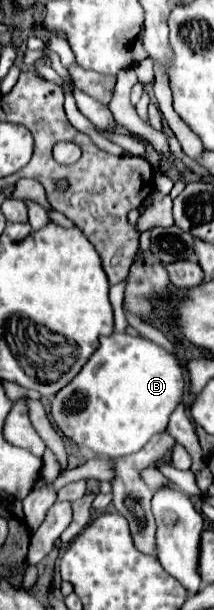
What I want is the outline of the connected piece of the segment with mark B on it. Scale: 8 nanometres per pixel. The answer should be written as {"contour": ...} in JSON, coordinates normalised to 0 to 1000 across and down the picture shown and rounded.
{"contour":[[[533,543],[523,549],[477,549],[467,552],[467,569],[430,579],[430,589],[411,589],[411,595],[383,602],[383,608],[336,621],[336,628],[318,628],[299,638],[271,641],[271,648],[252,651],[243,657],[243,684],[262,690],[262,697],[280,700],[280,707],[327,716],[383,739],[439,739],[449,746],[477,746],[477,749],[505,749],[505,752],[533,752],[533,749],[570,749],[570,746],[607,746],[607,743],[636,743],[654,739],[720,710],[748,710],[776,703],[785,697],[785,684],[804,680],[804,674],[822,670],[822,664],[850,657],[850,648],[860,648],[860,638],[869,638],[869,625],[860,625],[860,605],[832,592],[832,585],[813,579],[785,579],[776,572],[757,572],[748,566],[710,562],[701,556],[673,556],[664,549],[598,549],[598,546],[551,546]]]}

